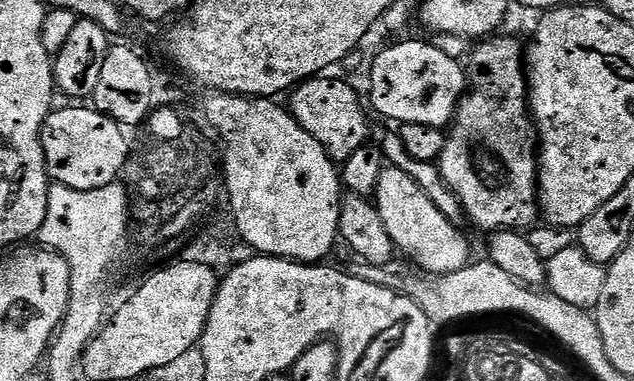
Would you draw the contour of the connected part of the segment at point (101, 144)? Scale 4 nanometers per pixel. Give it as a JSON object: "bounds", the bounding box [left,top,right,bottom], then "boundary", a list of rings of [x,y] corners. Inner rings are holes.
{"bounds":[41,105,131,192],"boundary":[[[65,105],[69,106],[62,110],[50,110],[47,120],[41,126],[41,147],[50,179],[56,185],[83,192],[114,185],[122,177],[125,162],[129,159],[131,142],[125,139],[126,131],[121,123],[88,105]]]}

